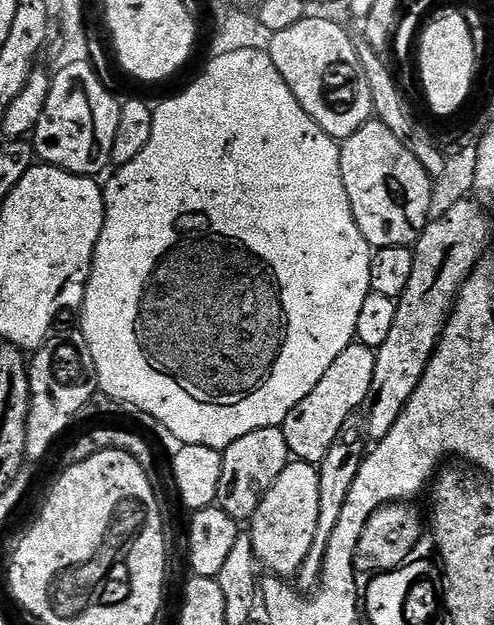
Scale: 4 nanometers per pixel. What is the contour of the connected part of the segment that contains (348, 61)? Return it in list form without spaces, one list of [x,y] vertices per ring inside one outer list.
[[[306,17],[298,25],[290,25],[290,29],[275,32],[266,50],[298,105],[330,138],[343,141],[373,118],[370,86],[354,39],[334,20],[312,18]]]

